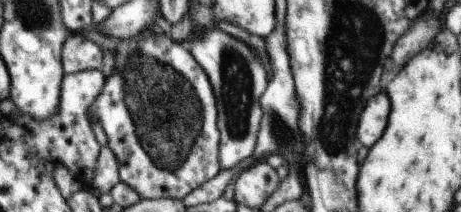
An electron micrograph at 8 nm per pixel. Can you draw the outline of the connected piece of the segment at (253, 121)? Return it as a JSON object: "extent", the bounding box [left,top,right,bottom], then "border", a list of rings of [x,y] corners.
{"extent":[189,27,268,170],"border":[[[219,27],[208,32],[193,31],[189,43],[189,51],[207,73],[215,94],[220,133],[220,169],[233,170],[253,155],[263,117],[260,97],[268,84],[267,70],[245,42],[231,37]]]}

